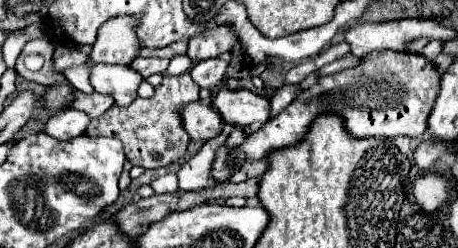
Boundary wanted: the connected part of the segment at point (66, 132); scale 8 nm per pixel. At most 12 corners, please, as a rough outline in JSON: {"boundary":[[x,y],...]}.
{"boundary":[[67,109],[53,115],[45,133],[73,139],[85,133],[89,117]]}

